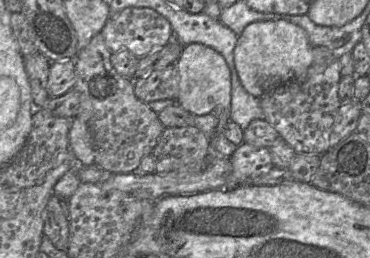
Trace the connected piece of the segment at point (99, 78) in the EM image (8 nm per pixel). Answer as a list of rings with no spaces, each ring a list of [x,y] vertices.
[[[100,32],[93,36],[89,44],[74,58],[76,84],[73,89],[76,89],[80,94],[80,106],[76,117],[83,120],[91,131],[95,165],[112,174],[132,173],[138,169],[144,156],[152,154],[165,127],[160,122],[158,114],[135,96],[133,80],[122,77],[113,68],[110,61],[111,54],[112,52],[106,46]]]

